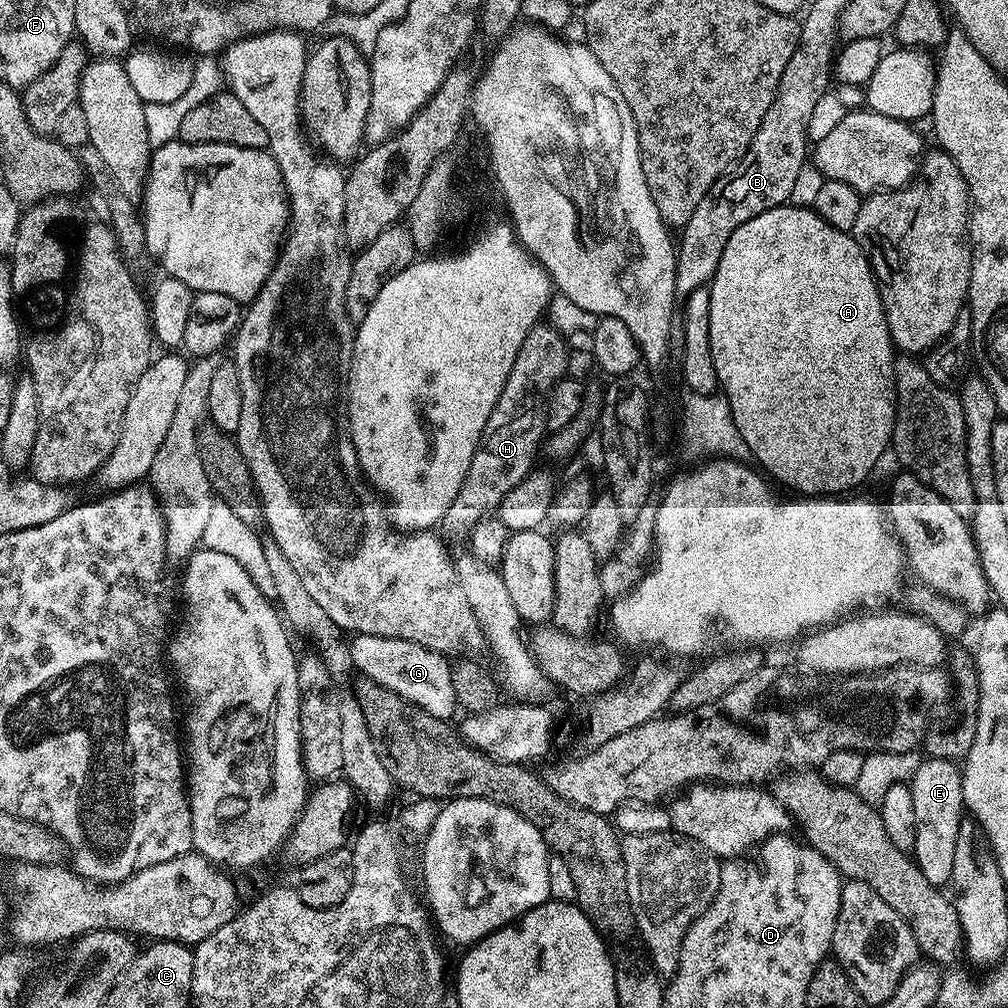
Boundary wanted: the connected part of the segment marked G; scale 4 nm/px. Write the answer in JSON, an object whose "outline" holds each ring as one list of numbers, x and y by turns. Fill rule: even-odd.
{"outline":[[356,634,351,637,350,645,353,666,357,673,378,682,378,686,386,686,386,690,394,690,398,698,426,710,426,714,434,714,434,718,439,720,451,721,452,715,458,712,452,681,452,664,449,657,442,655,441,652,435,652,426,646,418,646,409,640,385,636]]}

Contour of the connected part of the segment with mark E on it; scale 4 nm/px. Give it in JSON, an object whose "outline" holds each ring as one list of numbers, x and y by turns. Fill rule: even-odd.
{"outline":[[924,758,910,781,914,802,914,842,910,855,915,860,918,870,926,876,926,882,937,886,947,885,951,881,954,846,958,846,960,822,966,816,961,771,961,765,955,760]]}

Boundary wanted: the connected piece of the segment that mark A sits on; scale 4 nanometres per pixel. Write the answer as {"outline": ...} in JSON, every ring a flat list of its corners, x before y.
{"outline":[[781,206,750,218,750,222,742,222,742,226,730,234,730,242,726,242,726,250,722,250,722,262,718,262,718,270,710,285,710,358,714,358,719,391,728,400,734,426,738,426,738,434,742,434,751,459,756,459,755,463,777,485,785,484,796,491,793,493,808,498,832,498,837,494,851,493,848,492,851,488,858,487,875,470,884,451,889,451,895,426,896,360,892,352,894,345,888,333,884,304,880,301,880,285,868,262,868,255,851,232,830,226,830,222,823,220,812,208]]}

